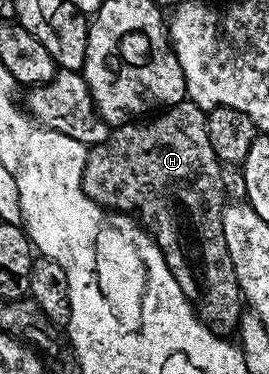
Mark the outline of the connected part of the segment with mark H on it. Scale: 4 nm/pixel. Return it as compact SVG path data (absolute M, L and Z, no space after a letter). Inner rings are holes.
M187 98L149 118L117 125L104 143L87 151L82 189L107 210L138 211L137 223L164 254L195 312L219 329L237 325L244 304L224 242L220 161L208 138L203 108Z

